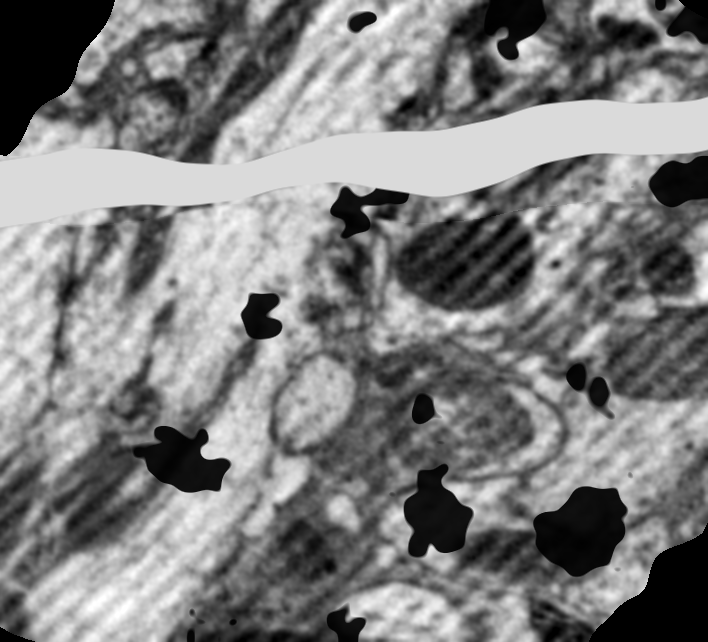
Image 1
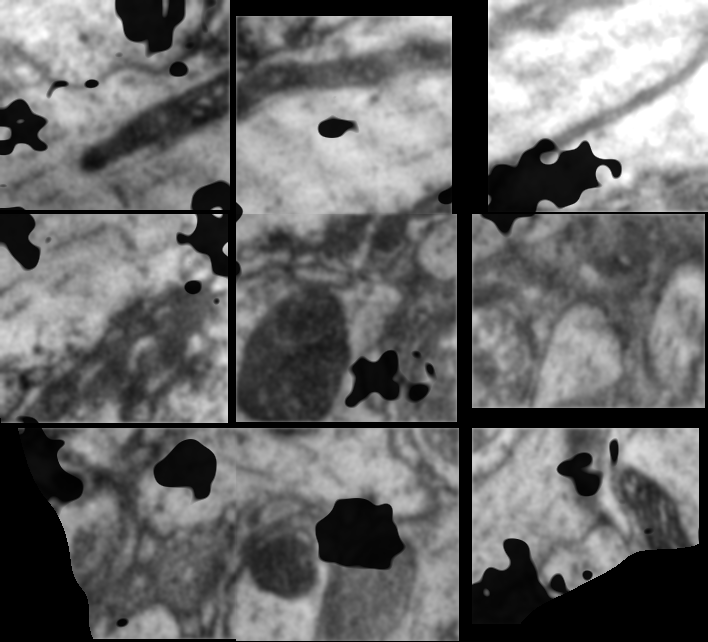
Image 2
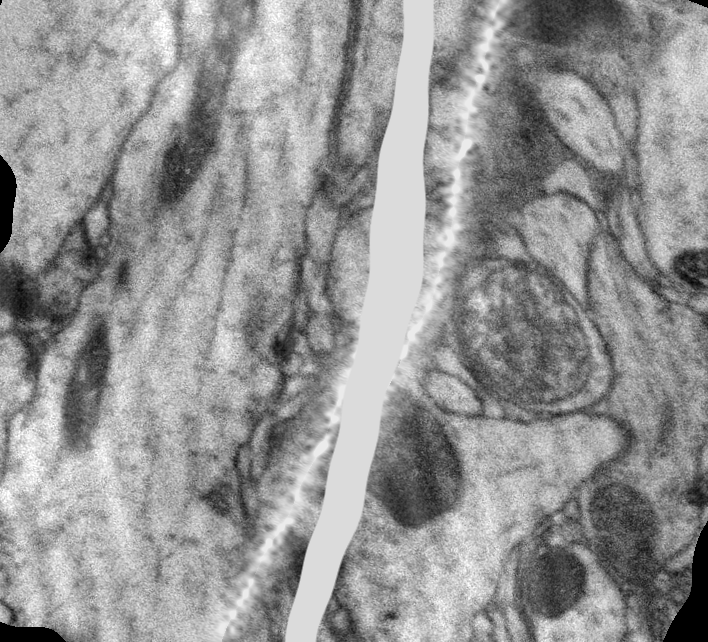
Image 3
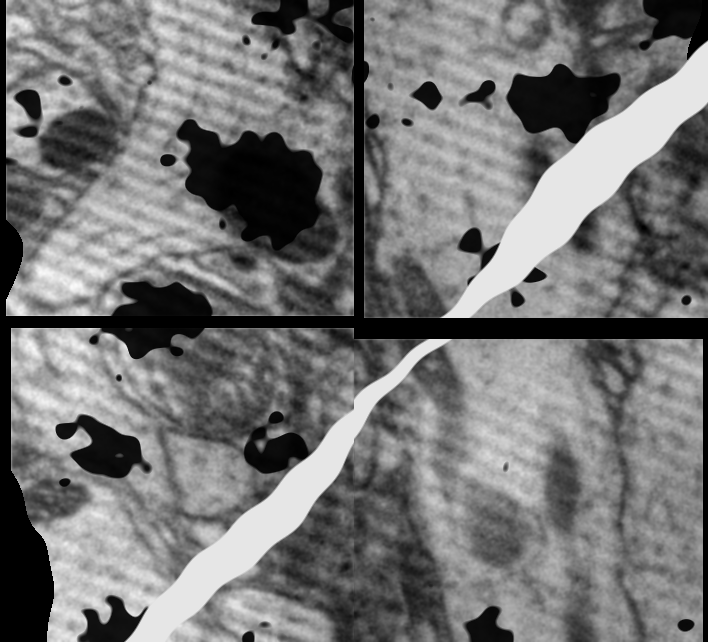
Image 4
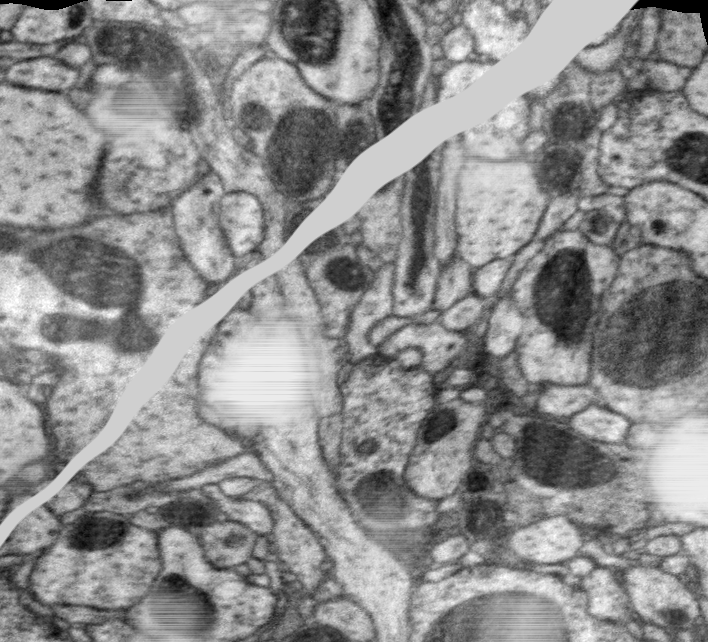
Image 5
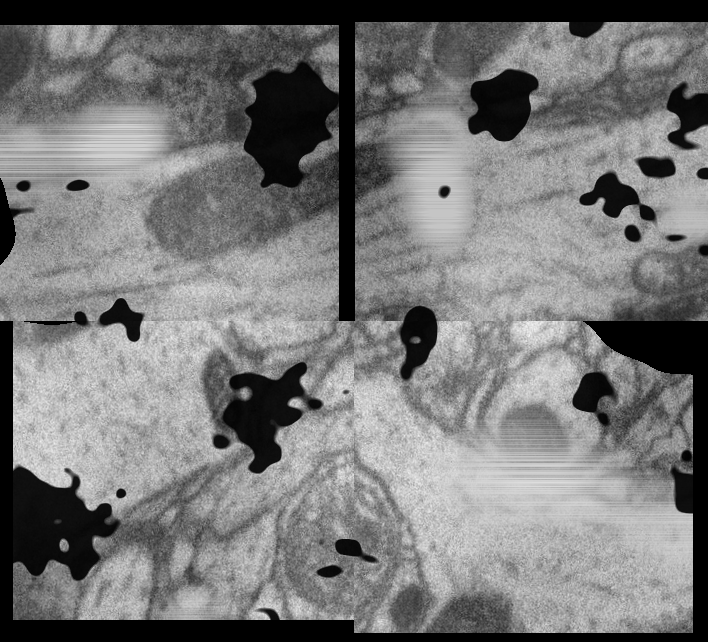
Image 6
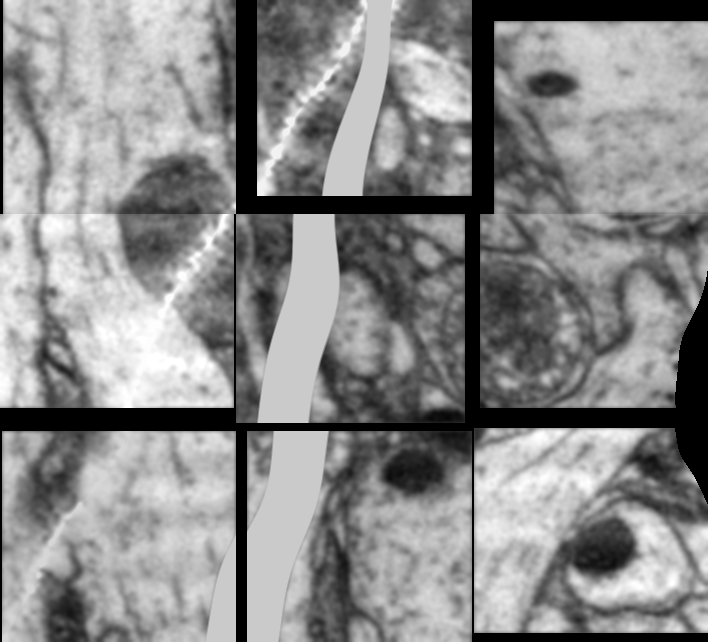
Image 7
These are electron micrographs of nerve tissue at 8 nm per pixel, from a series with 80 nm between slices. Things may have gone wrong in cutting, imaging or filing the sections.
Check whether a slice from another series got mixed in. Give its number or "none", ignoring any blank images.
5

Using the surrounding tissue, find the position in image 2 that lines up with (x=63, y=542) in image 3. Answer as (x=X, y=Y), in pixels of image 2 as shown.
(x=67, y=171)

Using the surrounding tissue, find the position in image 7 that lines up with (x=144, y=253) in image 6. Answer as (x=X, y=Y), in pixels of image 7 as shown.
(x=140, y=163)

